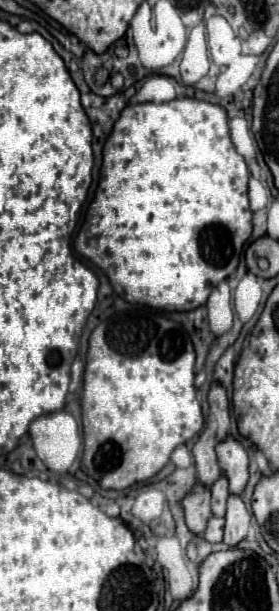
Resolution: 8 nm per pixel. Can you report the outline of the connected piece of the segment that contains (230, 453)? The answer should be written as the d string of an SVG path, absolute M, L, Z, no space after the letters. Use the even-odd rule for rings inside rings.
M227 438L217 446L217 458L225 478L229 480L229 492L241 496L249 480L245 448L237 440Z

